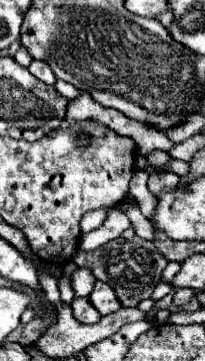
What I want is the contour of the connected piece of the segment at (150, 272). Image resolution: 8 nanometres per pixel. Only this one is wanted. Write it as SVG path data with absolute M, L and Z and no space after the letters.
M134 236L132 240L126 240L126 238L110 240L100 250L92 250L92 252L78 248L76 254L72 256L72 260L76 262L76 266L86 266L88 270L92 270L92 274L98 280L110 284L114 288L116 296L120 298L122 306L132 306L132 308L140 300L150 298L156 284L160 282L162 270L168 264L168 260L158 252L158 248L154 246L152 240L144 240L144 238L138 238L138 236Z

